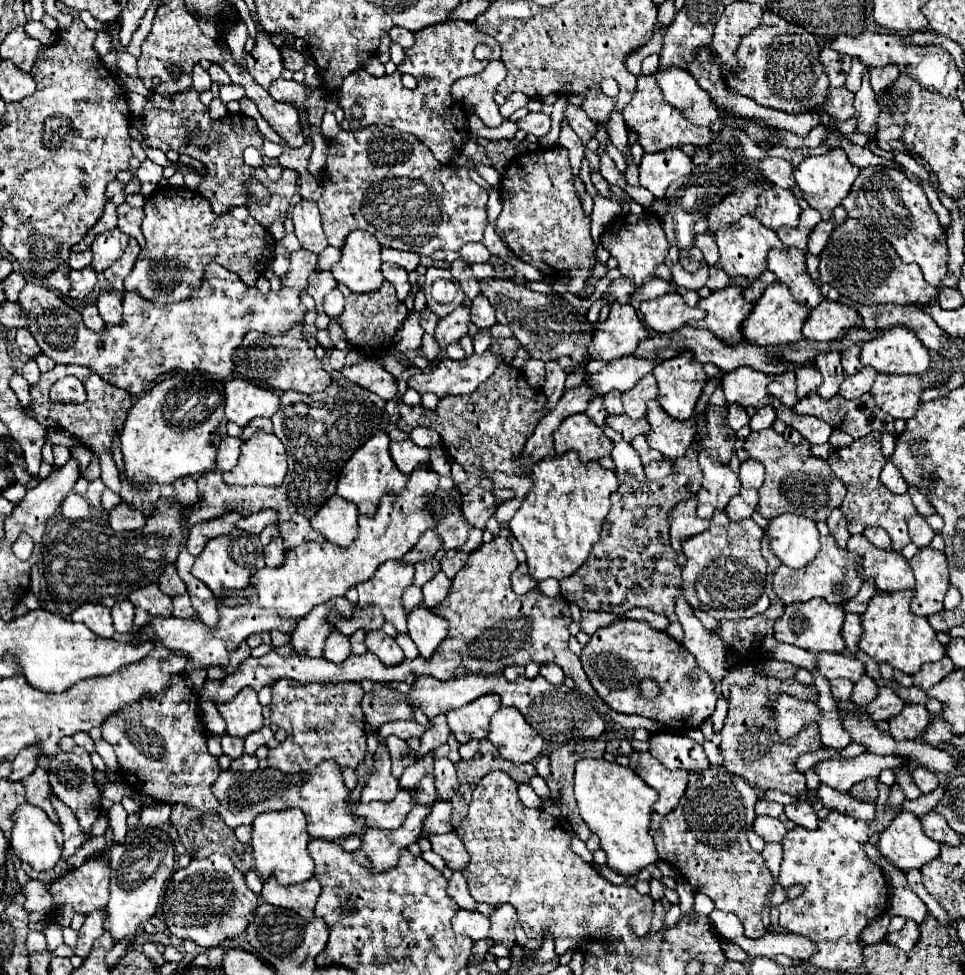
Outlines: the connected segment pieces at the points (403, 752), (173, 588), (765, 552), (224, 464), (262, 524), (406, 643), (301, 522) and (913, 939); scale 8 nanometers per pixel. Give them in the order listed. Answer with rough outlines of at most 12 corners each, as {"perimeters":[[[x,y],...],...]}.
{"perimeters":[[[388,736],[392,774],[400,778],[416,760],[408,742]],[[166,566],[158,586],[168,596],[186,594],[176,566]],[[766,538],[762,540],[762,556],[768,564],[768,576],[772,578],[780,560],[768,550]],[[226,436],[220,442],[216,466],[224,472],[238,462],[240,438]],[[262,510],[236,522],[250,534],[260,534],[274,524],[276,512]],[[408,634],[396,636],[408,660],[420,656],[416,644]],[[292,514],[280,524],[286,550],[304,542],[324,542],[308,518]],[[908,920],[886,942],[900,950],[912,950],[920,938],[918,924]]]}

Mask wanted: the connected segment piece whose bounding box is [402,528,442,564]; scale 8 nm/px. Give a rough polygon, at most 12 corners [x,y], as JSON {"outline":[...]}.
{"outline":[[438,532],[422,534],[402,560],[416,564],[442,548]]}

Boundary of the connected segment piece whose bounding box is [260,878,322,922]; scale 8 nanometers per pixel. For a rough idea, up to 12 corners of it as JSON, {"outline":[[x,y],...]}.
{"outline":[[316,878],[294,886],[264,882],[262,900],[314,918]]}

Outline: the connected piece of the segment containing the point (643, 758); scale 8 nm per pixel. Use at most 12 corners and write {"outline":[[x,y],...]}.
{"outline":[[632,752],[630,768],[660,794],[668,814],[688,786],[686,770],[668,770],[650,752]]}

